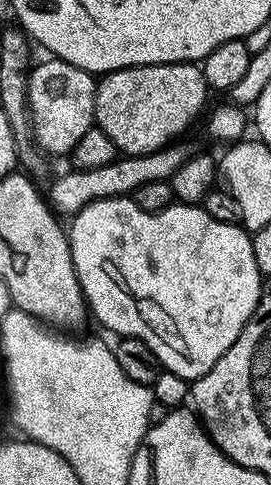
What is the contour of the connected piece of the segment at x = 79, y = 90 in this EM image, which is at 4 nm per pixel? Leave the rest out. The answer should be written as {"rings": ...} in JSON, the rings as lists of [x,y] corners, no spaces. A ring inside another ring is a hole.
{"rings":[[[51,57],[49,61],[42,62],[39,66],[37,63],[30,71],[28,104],[34,125],[34,138],[38,141],[39,148],[47,155],[62,154],[62,156],[66,156],[69,155],[72,148],[76,148],[80,136],[84,136],[84,132],[88,132],[91,126],[95,125],[94,91],[96,89],[96,78],[88,71],[63,62],[60,58]]]}

